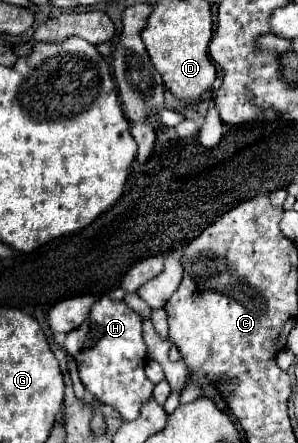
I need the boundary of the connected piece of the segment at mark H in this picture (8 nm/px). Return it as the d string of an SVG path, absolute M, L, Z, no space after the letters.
M102 297L94 303L90 317L74 331L66 333L64 349L76 359L86 391L98 401L112 405L124 421L136 419L144 399L152 397L152 381L144 375L146 345L142 339L142 319L122 301Z

